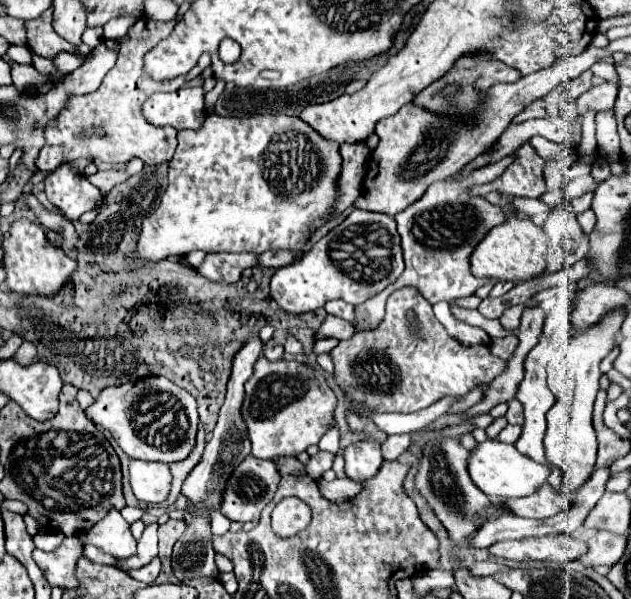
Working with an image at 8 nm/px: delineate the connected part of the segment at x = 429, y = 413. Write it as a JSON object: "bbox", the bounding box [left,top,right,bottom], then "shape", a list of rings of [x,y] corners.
{"bbox":[369,398,457,436],"shape":[[[445,398],[441,402],[435,402],[433,406],[413,412],[413,414],[379,414],[369,408],[369,420],[377,426],[377,430],[385,432],[387,436],[393,434],[413,434],[415,430],[427,428],[431,422],[435,422],[439,416],[447,412],[447,408],[455,402],[457,398]]]}

